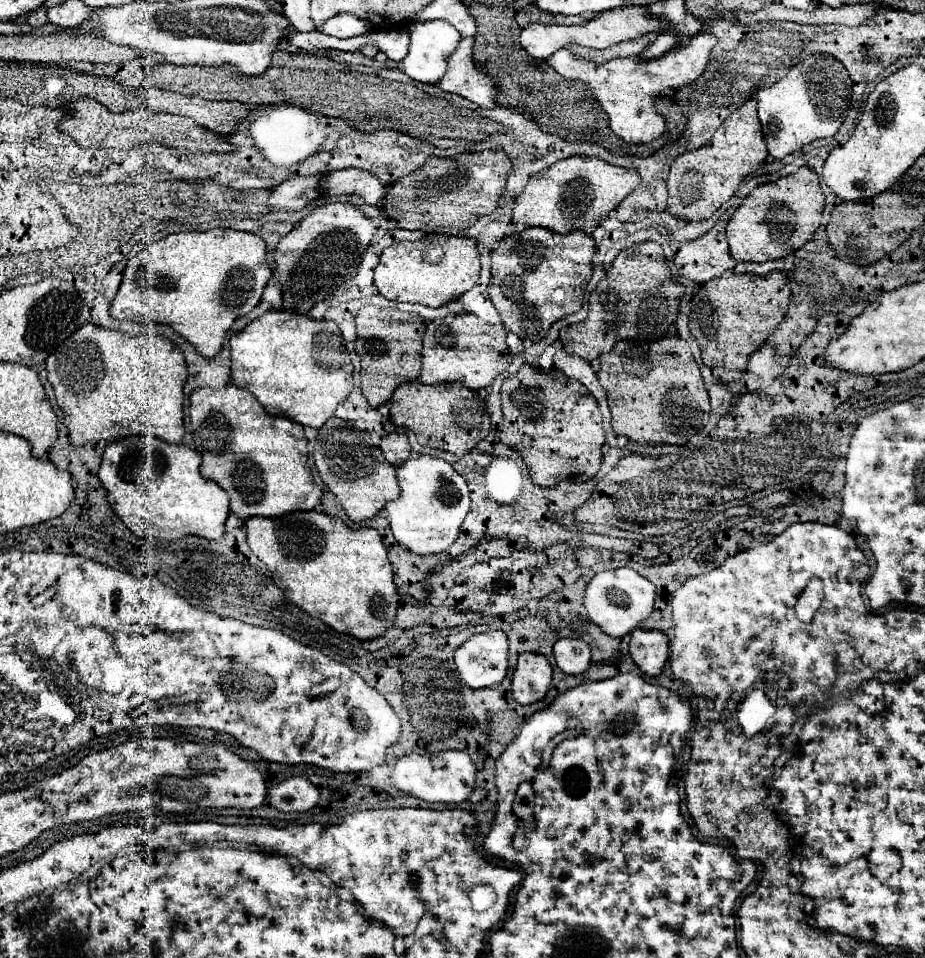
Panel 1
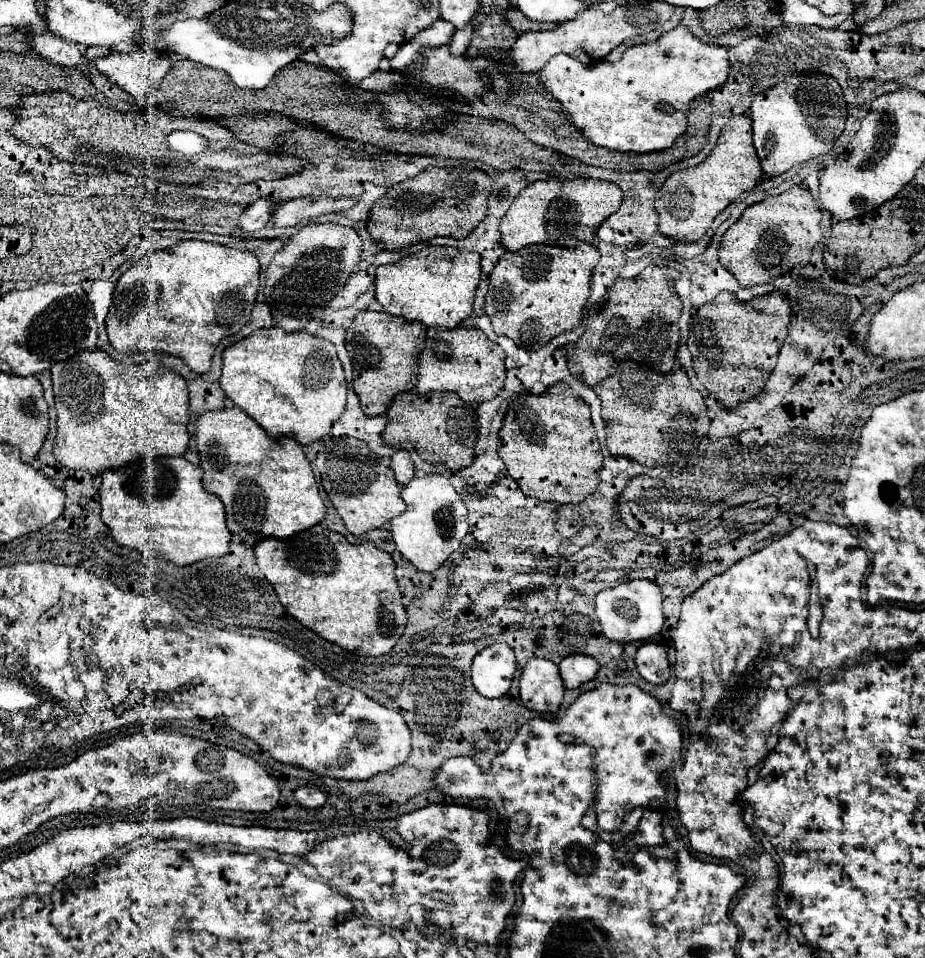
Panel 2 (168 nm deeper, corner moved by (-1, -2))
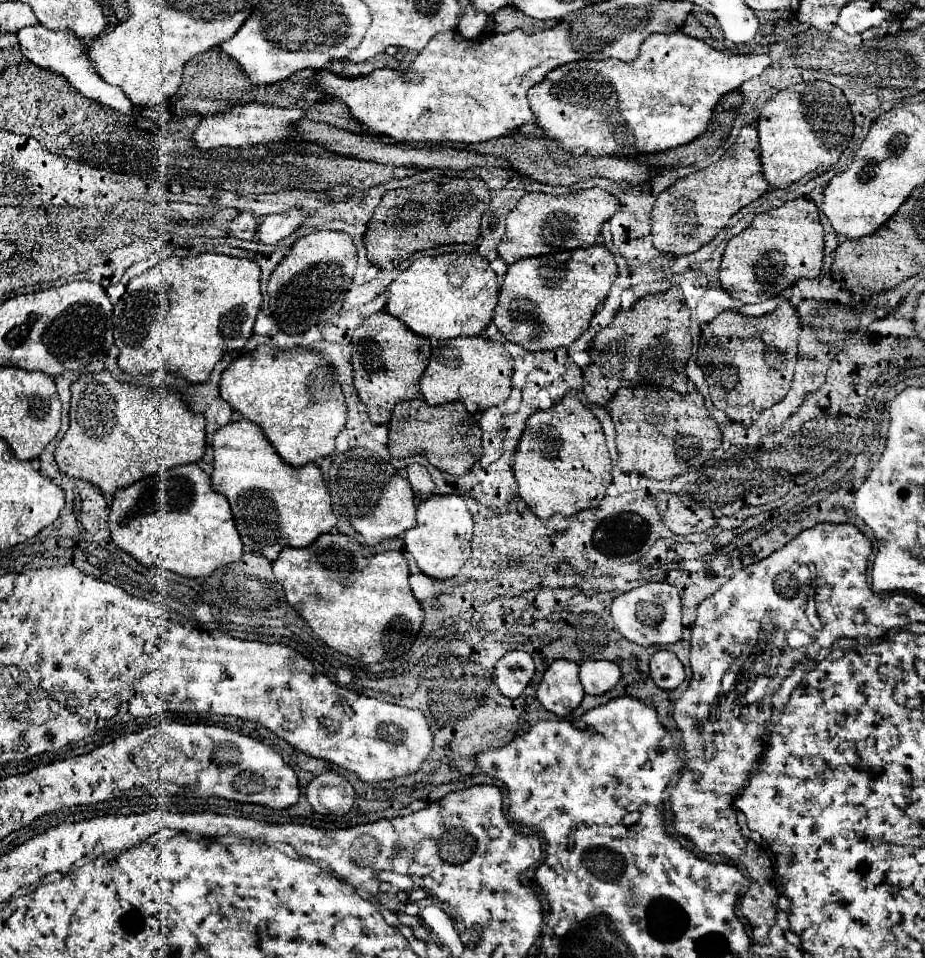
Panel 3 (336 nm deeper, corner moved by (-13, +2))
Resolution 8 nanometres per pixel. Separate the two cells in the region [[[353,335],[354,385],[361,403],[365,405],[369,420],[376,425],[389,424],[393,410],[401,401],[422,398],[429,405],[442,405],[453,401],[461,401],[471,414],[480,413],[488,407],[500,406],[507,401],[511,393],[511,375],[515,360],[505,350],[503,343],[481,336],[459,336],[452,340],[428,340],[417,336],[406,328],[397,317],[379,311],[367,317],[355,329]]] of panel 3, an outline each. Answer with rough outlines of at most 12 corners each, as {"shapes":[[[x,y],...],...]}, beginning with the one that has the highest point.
{"shapes":[[[386,311],[352,335],[370,421],[421,397],[433,341]],[[484,335],[433,341],[429,405],[503,405],[515,360]]]}

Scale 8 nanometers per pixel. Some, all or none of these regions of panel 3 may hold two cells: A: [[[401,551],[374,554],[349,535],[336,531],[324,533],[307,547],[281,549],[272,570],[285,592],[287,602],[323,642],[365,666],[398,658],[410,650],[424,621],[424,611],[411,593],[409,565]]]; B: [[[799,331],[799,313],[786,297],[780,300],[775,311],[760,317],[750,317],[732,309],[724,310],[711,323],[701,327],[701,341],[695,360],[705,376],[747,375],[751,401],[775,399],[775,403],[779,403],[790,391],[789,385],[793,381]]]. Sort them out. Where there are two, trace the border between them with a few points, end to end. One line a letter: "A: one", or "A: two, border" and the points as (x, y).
A: one
B: one

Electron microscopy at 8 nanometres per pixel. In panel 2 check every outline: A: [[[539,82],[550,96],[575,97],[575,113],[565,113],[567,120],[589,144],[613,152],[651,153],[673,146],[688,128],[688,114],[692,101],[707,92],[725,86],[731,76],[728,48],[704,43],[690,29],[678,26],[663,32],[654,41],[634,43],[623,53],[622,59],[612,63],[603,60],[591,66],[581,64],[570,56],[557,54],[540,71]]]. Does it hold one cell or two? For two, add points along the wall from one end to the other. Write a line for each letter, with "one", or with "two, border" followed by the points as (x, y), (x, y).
A: one

